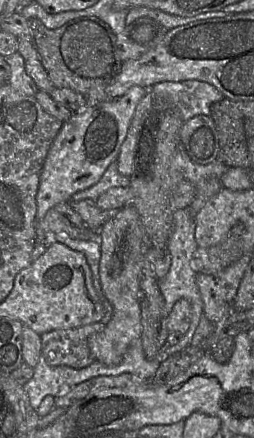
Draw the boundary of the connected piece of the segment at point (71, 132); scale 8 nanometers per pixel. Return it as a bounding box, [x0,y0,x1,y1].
[36,86,147,221]

